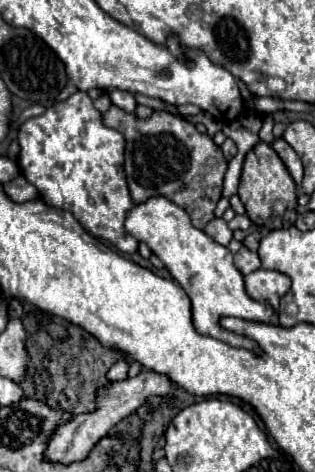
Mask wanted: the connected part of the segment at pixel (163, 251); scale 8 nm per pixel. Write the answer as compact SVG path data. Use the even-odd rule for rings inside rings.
M150 197L146 203L132 207L124 227L130 235L134 235L138 241L144 241L158 255L158 259L166 265L174 281L186 291L186 295L192 301L192 323L198 333L216 337L232 347L248 349L254 355L262 353L256 341L232 333L220 325L222 317L270 323L274 315L274 307L270 303L260 303L248 297L244 289L244 275L234 267L232 253L228 251L228 247L216 243L202 229L196 229L188 213L182 207L168 201L166 197Z

